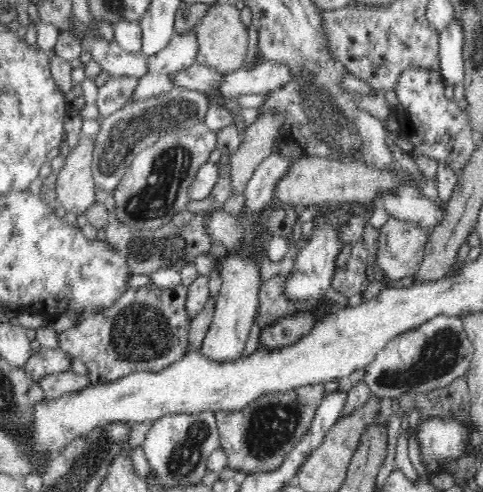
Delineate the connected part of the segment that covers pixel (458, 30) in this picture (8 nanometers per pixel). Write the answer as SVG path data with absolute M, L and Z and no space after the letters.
M452 20L439 32L439 72L443 82L454 86L463 82L465 66L462 58L463 26Z

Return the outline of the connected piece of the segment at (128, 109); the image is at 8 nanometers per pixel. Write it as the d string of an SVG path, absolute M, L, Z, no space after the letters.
M176 87L173 91L157 97L126 103L116 112L101 118L100 131L94 136L95 149L91 160L96 186L105 191L114 190L139 150L149 147L154 144L155 139L167 136L173 131L204 122L205 114L209 110L208 102L204 92Z

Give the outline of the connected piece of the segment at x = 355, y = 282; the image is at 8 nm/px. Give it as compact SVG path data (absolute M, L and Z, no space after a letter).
M361 241L352 244L352 256L344 268L338 268L331 276L331 287L349 298L358 293L363 293L368 288L368 250Z

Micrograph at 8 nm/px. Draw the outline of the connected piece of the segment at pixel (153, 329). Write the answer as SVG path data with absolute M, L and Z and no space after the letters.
M182 283L168 288L160 288L154 284L146 284L140 288L129 288L114 302L110 310L102 311L82 321L81 326L73 326L59 335L60 349L65 355L86 365L87 378L90 384L106 383L122 378L123 375L134 374L135 371L160 371L177 360L185 358L189 351L189 332L192 318L186 310L188 287Z

